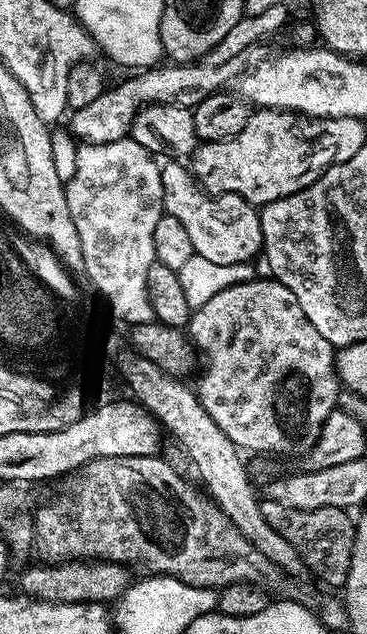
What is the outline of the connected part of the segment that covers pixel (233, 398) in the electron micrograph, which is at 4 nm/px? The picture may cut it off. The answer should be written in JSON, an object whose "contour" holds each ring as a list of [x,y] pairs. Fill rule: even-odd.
{"contour":[[[255,278],[222,290],[191,315],[189,339],[201,359],[206,359],[206,370],[196,383],[198,400],[212,414],[212,422],[243,453],[305,457],[313,452],[327,418],[338,408],[336,349],[308,322],[308,314],[304,314],[296,294],[288,286],[273,278],[265,279]]]}

